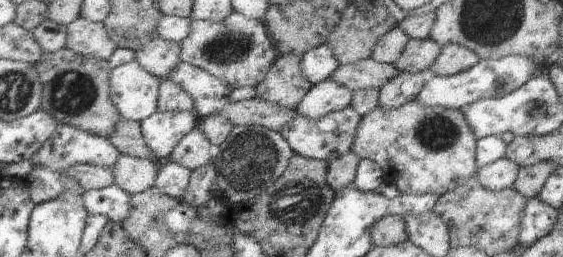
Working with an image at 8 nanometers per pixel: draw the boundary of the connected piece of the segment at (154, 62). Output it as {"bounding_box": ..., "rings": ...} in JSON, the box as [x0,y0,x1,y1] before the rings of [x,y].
{"bounding_box":[135,37,181,79],"rings":[[[161,37],[153,38],[138,48],[135,54],[141,67],[159,79],[165,79],[180,62],[181,44]]]}

